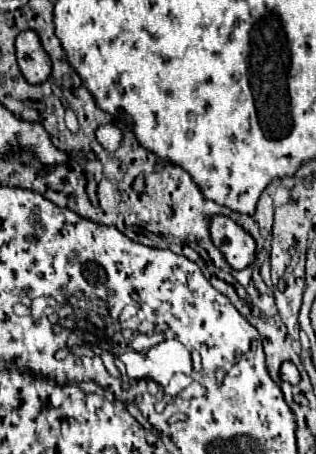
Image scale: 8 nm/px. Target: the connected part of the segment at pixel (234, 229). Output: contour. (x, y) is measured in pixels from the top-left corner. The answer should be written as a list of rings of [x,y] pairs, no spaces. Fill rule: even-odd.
[[[212,217],[210,235],[212,243],[222,251],[232,269],[246,269],[254,261],[254,239],[228,217]]]

